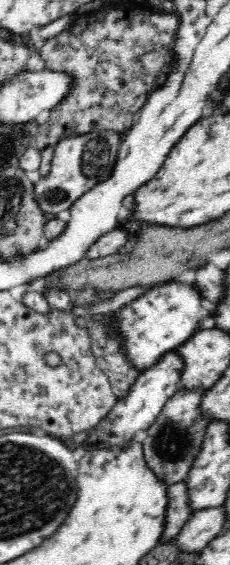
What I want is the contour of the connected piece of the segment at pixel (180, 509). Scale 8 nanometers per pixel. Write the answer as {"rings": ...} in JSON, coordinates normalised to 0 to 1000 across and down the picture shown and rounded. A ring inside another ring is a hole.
{"rings":[[[809,850],[735,858],[730,876],[743,885],[735,887],[722,919],[726,931],[696,961],[774,949],[839,913],[830,874]]]}

